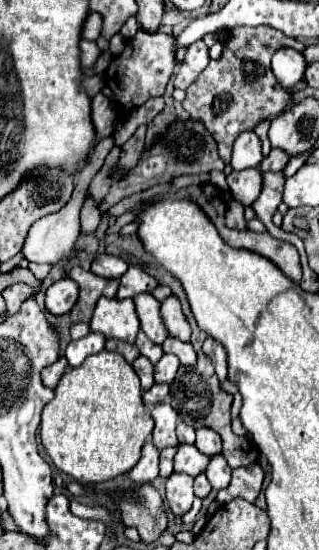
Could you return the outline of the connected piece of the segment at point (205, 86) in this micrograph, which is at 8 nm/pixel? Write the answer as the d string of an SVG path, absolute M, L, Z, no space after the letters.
M235 27L227 29L223 41L223 53L219 59L209 61L209 65L199 73L199 77L187 87L183 99L183 109L191 115L193 121L201 121L205 129L217 139L219 155L225 163L231 159L231 147L239 133L253 129L259 121L277 117L283 113L291 95L275 79L271 71L271 57L279 47L295 47L303 51L301 41L291 41L283 33L271 27Z

